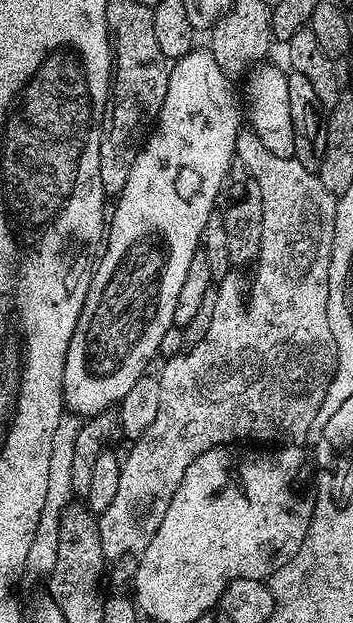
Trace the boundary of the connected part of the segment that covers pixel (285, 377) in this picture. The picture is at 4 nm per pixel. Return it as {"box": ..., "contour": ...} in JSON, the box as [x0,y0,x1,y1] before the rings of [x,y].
{"box":[97,131,337,563],"contour":[[[254,131],[240,132],[239,136],[235,138],[235,157],[237,158],[238,164],[242,166],[247,174],[249,174],[249,176],[253,179],[257,179],[257,187],[261,187],[261,247],[259,248],[258,257],[256,257],[253,262],[255,278],[252,279],[251,286],[249,286],[247,289],[246,283],[243,282],[237,274],[235,274],[238,272],[228,272],[227,276],[218,282],[217,303],[216,307],[214,308],[213,319],[210,320],[209,329],[207,332],[205,332],[204,337],[195,344],[192,344],[186,351],[178,353],[176,357],[166,358],[166,360],[162,362],[163,370],[158,370],[157,373],[159,378],[159,386],[161,387],[161,403],[157,410],[157,416],[153,418],[153,424],[149,426],[149,431],[145,431],[145,435],[138,437],[137,440],[135,440],[135,442],[130,446],[131,450],[128,451],[127,457],[125,453],[125,456],[122,458],[121,480],[119,486],[117,486],[117,495],[114,497],[113,503],[109,503],[109,507],[105,507],[105,511],[101,514],[98,514],[97,517],[99,522],[99,534],[101,535],[101,551],[103,552],[104,558],[111,563],[119,561],[119,559],[122,557],[130,557],[132,555],[142,554],[143,548],[151,542],[153,535],[157,535],[157,527],[161,527],[161,519],[165,519],[165,511],[169,511],[169,503],[173,503],[173,495],[177,495],[177,487],[181,487],[181,479],[185,479],[185,471],[189,467],[189,463],[193,463],[193,459],[197,459],[197,455],[205,455],[205,451],[209,451],[210,449],[231,447],[236,443],[259,443],[255,441],[271,441],[267,443],[270,443],[275,447],[282,447],[284,445],[299,445],[300,443],[303,443],[303,440],[305,440],[307,436],[310,438],[313,430],[315,429],[317,411],[321,411],[321,403],[325,403],[325,395],[329,391],[329,383],[335,374],[335,368],[337,367],[337,343],[333,339],[333,331],[329,331],[329,311],[327,308],[329,307],[329,267],[331,266],[331,256],[333,255],[333,235],[335,234],[335,206],[337,204],[336,194],[325,191],[325,187],[321,183],[319,174],[310,173],[310,171],[308,171],[299,161],[295,160],[294,157],[273,155],[273,151],[269,151],[269,147],[265,147],[265,143],[261,143],[261,139],[254,133]]]}

